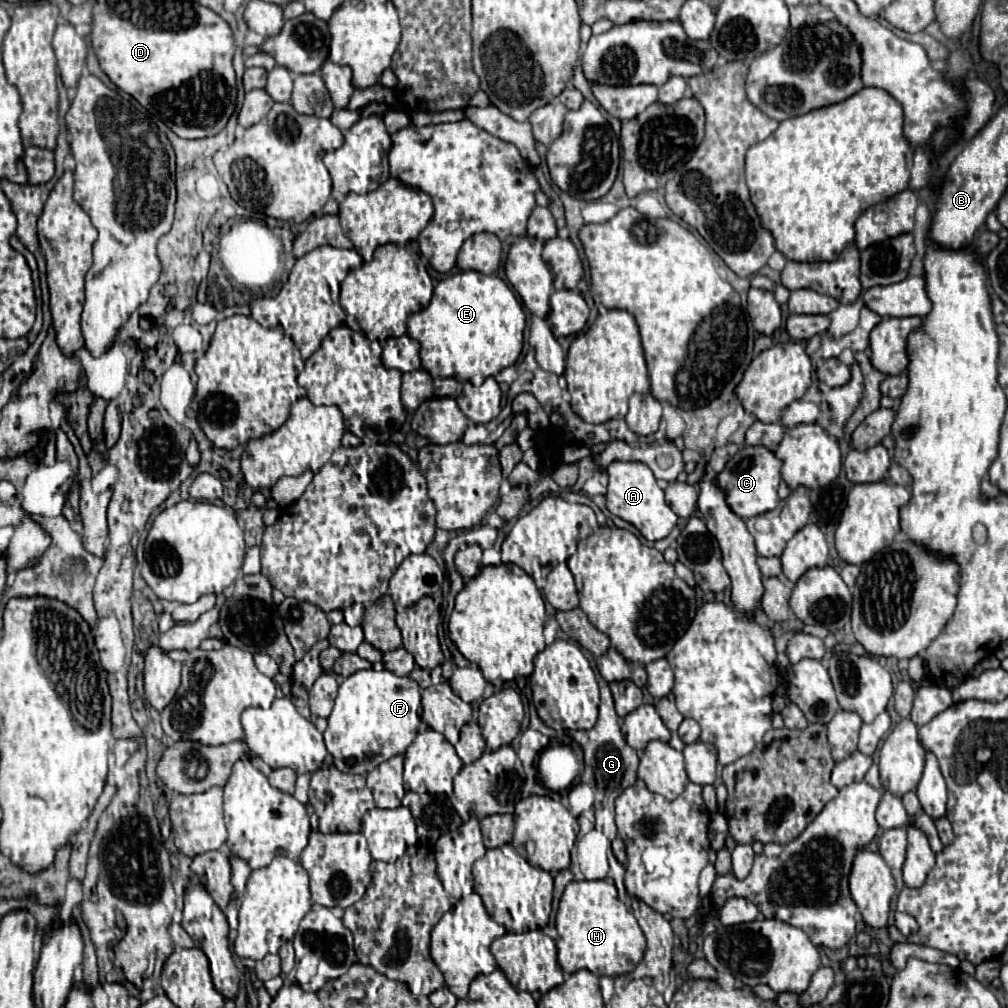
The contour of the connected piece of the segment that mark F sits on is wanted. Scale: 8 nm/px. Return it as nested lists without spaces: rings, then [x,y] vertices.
[[[360,670],[348,676],[336,696],[324,740],[334,758],[334,766],[346,774],[368,774],[384,760],[404,754],[414,742],[422,716],[421,688],[412,678],[396,676],[388,670]]]

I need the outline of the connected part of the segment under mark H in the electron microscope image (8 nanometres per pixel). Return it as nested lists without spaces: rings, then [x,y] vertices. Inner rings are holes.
[[[582,880],[566,886],[556,912],[558,964],[564,972],[586,968],[596,976],[620,976],[640,964],[646,948],[644,932],[634,914],[616,896],[618,892],[612,880]]]

